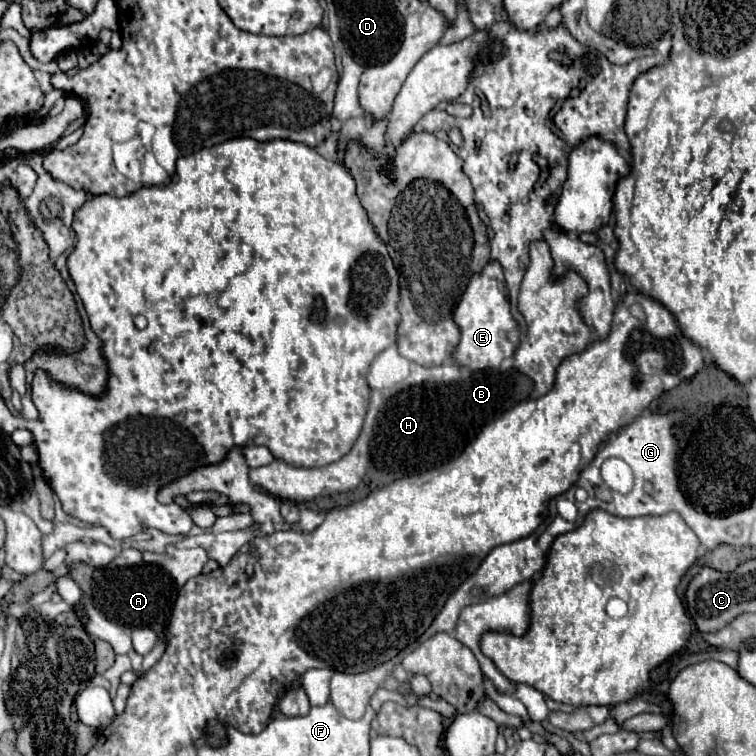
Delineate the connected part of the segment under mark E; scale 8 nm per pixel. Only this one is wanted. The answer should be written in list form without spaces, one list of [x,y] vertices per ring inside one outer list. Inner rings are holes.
[[[489,261],[481,273],[471,277],[453,317],[461,329],[461,341],[453,355],[455,363],[469,369],[495,369],[503,359],[515,353],[521,339],[521,329],[511,313],[503,269],[497,261]]]

